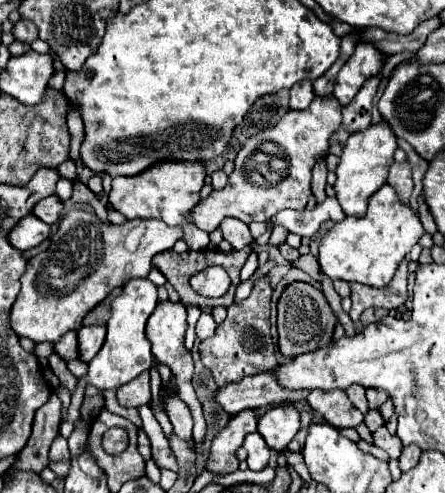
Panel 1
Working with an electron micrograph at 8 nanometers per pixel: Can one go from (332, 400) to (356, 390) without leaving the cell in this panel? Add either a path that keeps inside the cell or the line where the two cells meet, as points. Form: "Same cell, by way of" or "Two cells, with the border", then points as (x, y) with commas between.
Two cells, with the border (345, 390), (348, 399), (350, 399), (350, 401), (352, 402), (352, 405), (354, 405), (354, 407), (357, 407), (363, 414), (365, 414)

